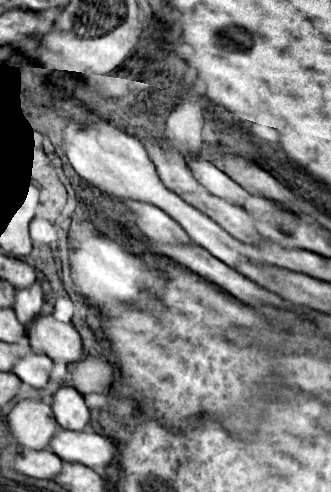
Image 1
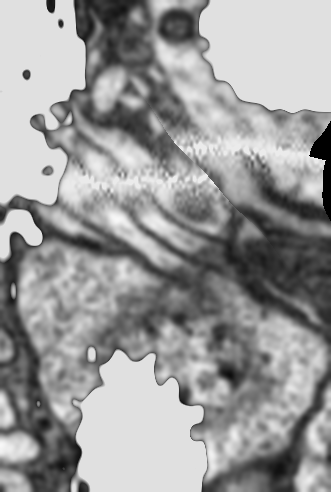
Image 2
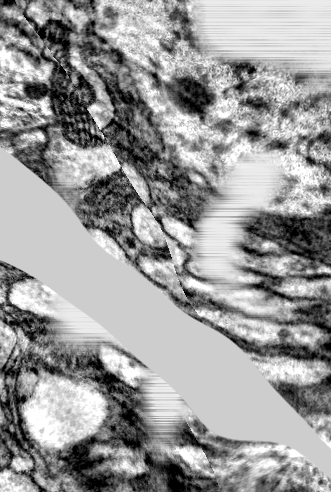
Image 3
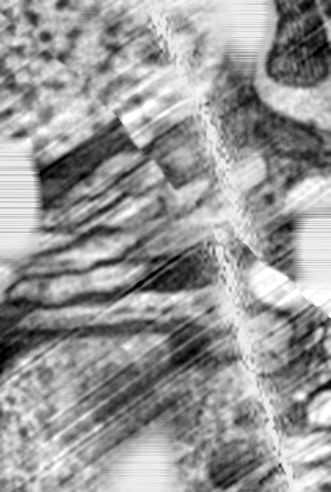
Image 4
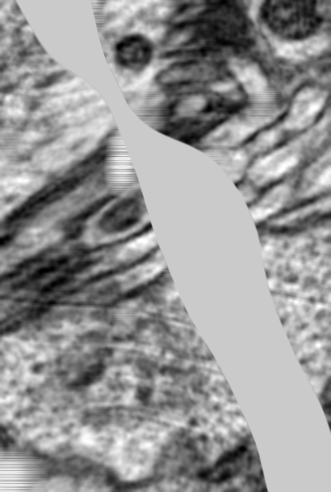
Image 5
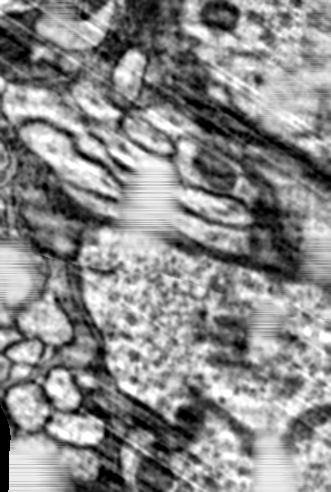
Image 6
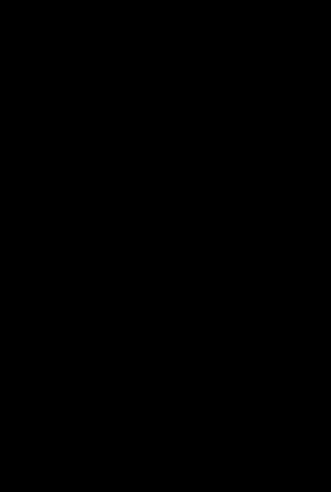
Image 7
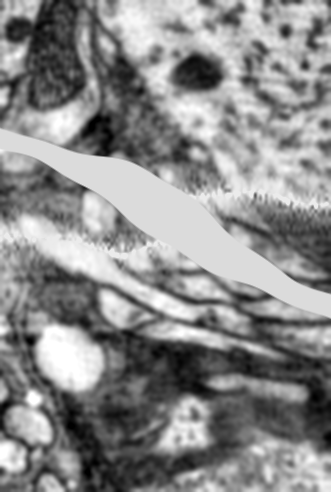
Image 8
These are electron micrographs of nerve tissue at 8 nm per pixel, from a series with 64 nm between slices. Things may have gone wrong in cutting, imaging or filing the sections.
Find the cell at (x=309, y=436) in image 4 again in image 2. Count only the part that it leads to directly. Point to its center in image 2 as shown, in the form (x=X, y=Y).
(x=19, y=448)

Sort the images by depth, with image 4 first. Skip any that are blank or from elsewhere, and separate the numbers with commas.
4, 3, 8, 1, 6, 5, 2

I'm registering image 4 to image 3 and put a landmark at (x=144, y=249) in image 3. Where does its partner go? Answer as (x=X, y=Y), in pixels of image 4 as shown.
(x=255, y=191)

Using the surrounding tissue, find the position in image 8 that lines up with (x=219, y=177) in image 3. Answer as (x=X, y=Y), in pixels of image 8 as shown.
(x=222, y=158)

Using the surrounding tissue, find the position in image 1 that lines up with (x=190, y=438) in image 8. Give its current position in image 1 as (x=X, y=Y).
(x=203, y=386)

